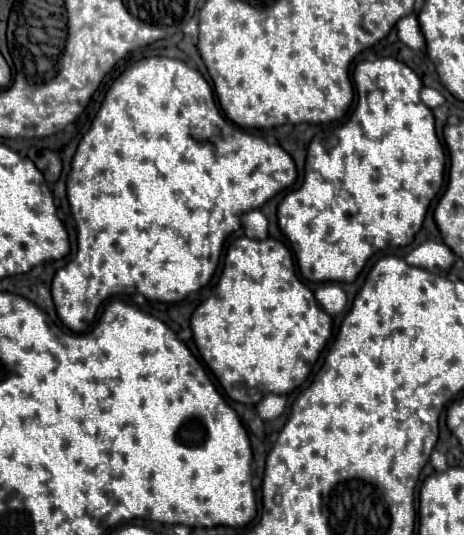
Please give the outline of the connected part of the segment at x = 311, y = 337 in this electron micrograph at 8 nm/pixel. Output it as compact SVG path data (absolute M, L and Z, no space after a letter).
M239 237L227 249L223 273L213 297L191 315L191 329L203 361L219 379L225 393L239 403L255 405L269 393L285 395L305 383L331 337L331 317L317 305L313 291L297 279L293 255L281 241L271 237L263 241Z

